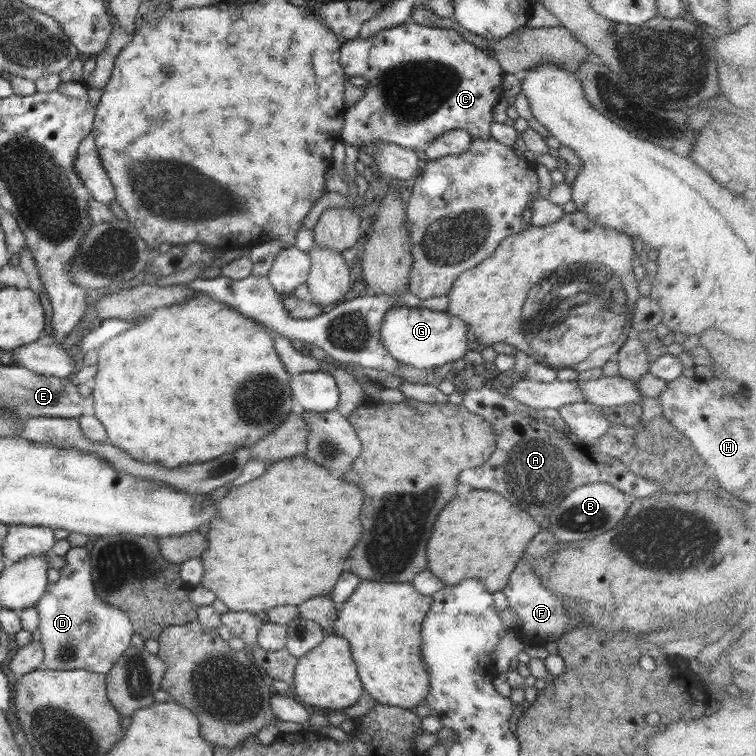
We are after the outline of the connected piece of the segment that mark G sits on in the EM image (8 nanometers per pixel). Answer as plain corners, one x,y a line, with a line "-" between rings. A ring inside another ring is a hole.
396,306
385,312
379,326
379,339
397,362
416,369
435,369
461,358
467,352
467,325
445,310

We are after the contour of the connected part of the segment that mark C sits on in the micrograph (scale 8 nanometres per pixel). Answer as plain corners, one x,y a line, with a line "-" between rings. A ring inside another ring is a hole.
411,18
383,29
369,38
358,36
340,44
339,62
347,77
361,76
367,86
361,98
346,108
340,141
351,146
369,142
393,144
404,149
422,148
449,130
465,130
472,138
489,138
491,110
501,94
503,72
493,56
463,39
453,29
415,24

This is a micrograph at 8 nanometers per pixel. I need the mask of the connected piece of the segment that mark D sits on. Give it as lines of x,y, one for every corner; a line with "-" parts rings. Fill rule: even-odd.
70,547
63,559
64,564
58,570
58,580
45,586
45,592
34,606
37,609
37,630
41,633
39,644
44,655
41,667
48,670
87,670
105,675
129,648
131,636
134,634
132,625
125,613
97,598
91,582
89,552
85,548

